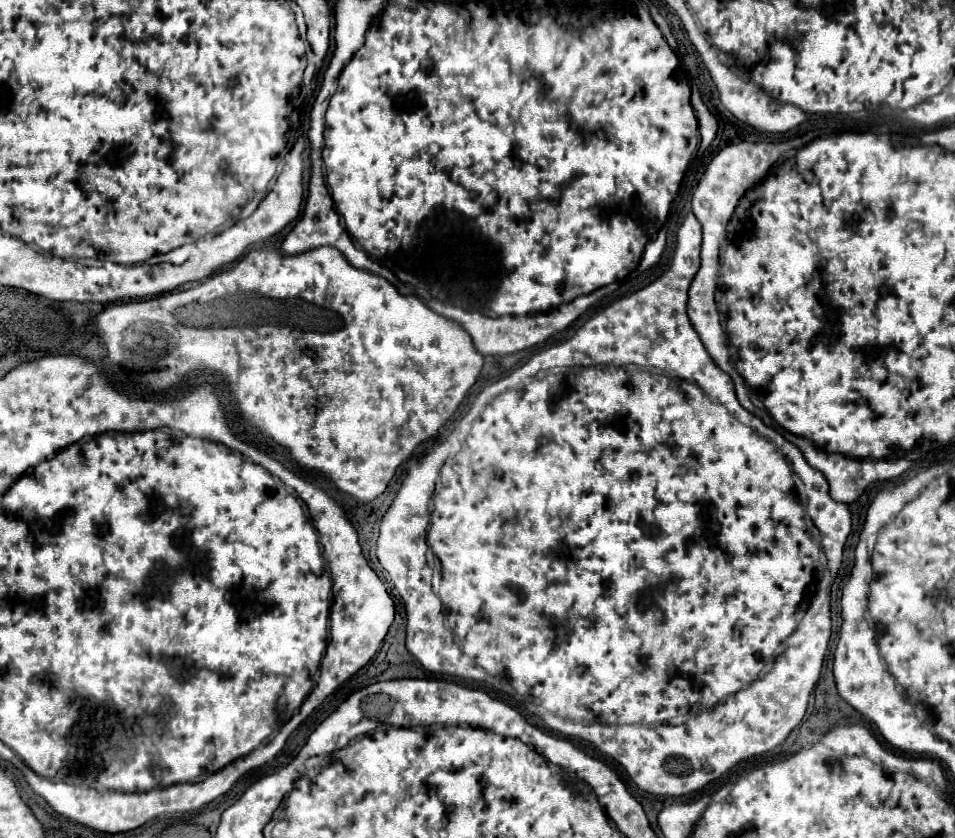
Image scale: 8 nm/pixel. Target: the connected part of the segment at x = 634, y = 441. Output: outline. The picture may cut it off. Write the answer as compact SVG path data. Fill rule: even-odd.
M688 213L676 233L674 257L656 281L602 309L572 339L540 351L548 353L548 357L540 357L538 353L512 375L485 387L466 413L449 420L451 423L440 429L446 430L440 434L443 441L410 467L392 507L382 519L376 545L378 561L406 603L406 649L424 669L484 681L505 694L532 697L532 703L537 704L537 712L532 713L541 717L550 729L592 743L598 751L616 759L640 789L663 797L680 797L702 789L738 761L780 745L802 721L810 693L820 679L832 633L830 587L842 563L846 537L852 531L848 505L832 501L824 475L806 463L796 445L766 427L738 403L732 379L716 367L690 325L686 301L692 277L700 267L700 243L700 223L694 213ZM628 365L646 368L649 373L626 371ZM428 549L434 558L426 556ZM766 662L773 662L774 667L759 677Z

